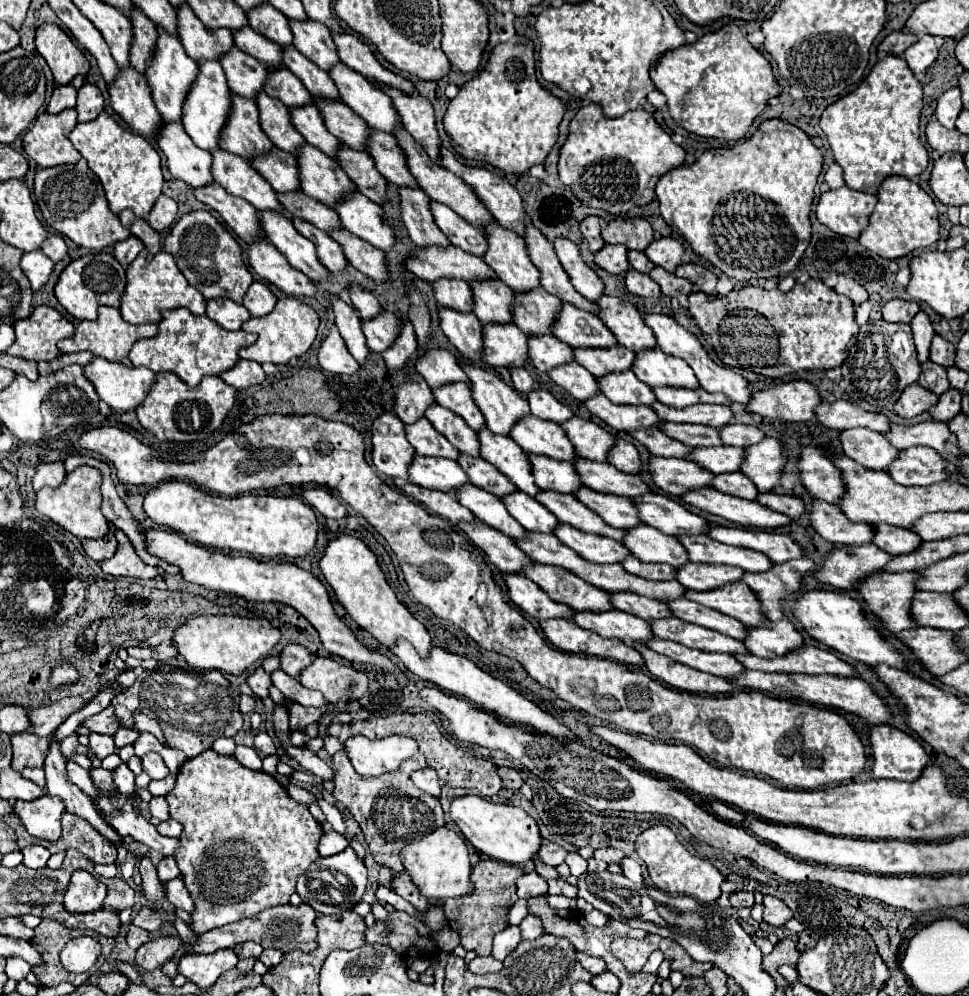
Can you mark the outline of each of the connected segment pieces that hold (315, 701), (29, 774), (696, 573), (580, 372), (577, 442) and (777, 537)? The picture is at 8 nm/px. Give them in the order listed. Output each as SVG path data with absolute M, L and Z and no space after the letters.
M277 669L277 671L273 671L271 673L271 681L273 681L273 685L287 697L287 699L291 699L291 701L295 701L295 703L301 703L301 705L305 705L305 707L323 707L323 705L327 705L327 701L325 701L325 697L319 693L319 691L313 691L313 689L307 689L307 687L303 687L297 679L293 679L293 677L289 677L285 671L281 671L281 669Z
M27 767L27 769L23 769L23 771L21 771L21 775L23 775L25 779L31 779L33 783L37 783L39 787L43 787L43 789L45 789L45 773L43 773L43 769Z
M687 563L677 569L677 581L693 591L713 591L727 583L741 581L741 575L745 575L745 571L729 565Z
M579 363L559 365L549 371L549 377L579 401L587 401L593 395L601 393L601 389L597 387L597 379Z
M573 417L567 423L561 423L561 427L565 429L567 437L575 445L577 453L591 461L607 461L607 453L617 441L617 435L581 417Z
M713 525L709 531L709 537L727 543L737 545L753 551L765 553L773 563L785 563L789 559L801 559L807 557L805 549L791 539L787 533L773 533L773 531L761 531L761 529L741 529L741 527L719 527Z

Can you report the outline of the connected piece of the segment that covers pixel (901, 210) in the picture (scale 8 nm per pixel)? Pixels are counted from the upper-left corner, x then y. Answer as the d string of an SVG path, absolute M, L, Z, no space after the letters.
M891 175L881 183L877 191L877 199L879 201L869 217L869 225L859 235L859 243L869 251L887 259L897 259L915 249L925 249L939 239L935 201L911 179Z

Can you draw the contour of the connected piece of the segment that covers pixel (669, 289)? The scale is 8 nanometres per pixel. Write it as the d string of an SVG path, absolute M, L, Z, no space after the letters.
M653 267L653 271L649 273L649 277L661 287L661 293L669 295L669 297L677 297L679 291L685 293L685 295L689 295L691 289L693 289L693 285L687 279L681 279L681 277L673 275L673 273L669 273L669 271L661 269L661 267Z

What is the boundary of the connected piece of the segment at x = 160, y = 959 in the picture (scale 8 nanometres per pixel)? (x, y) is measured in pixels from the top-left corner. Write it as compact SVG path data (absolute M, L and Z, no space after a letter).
M161 937L161 939L153 939L145 945L141 945L135 955L135 967L139 971L161 969L165 963L171 961L179 943L181 941L177 937Z

